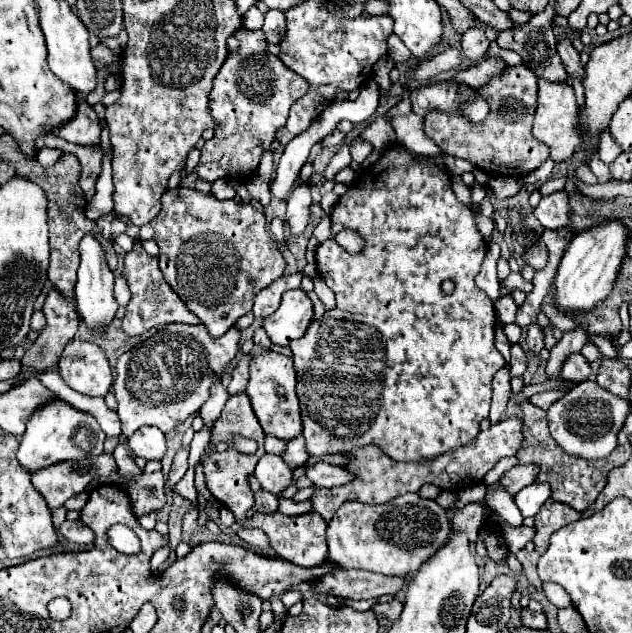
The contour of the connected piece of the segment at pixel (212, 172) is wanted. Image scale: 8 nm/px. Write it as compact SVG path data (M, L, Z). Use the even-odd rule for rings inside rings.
M242 27L238 29L236 39L240 43L240 51L228 55L210 93L210 113L220 129L216 129L214 137L206 141L198 161L200 179L210 183L226 177L228 173L248 181L258 167L262 153L272 149L274 133L286 123L290 107L298 97L302 97L302 93L306 93L306 89L310 89L304 77L294 75L294 71L284 67L278 57L264 53L266 39L262 31Z

